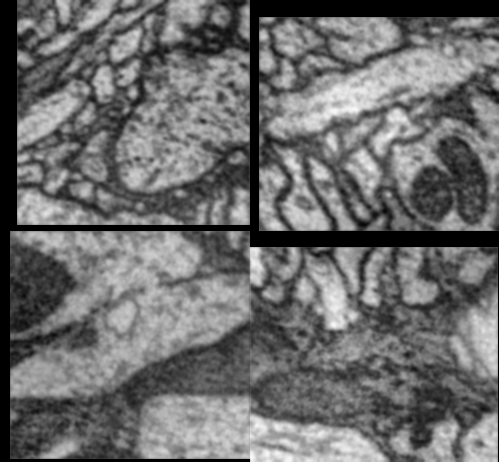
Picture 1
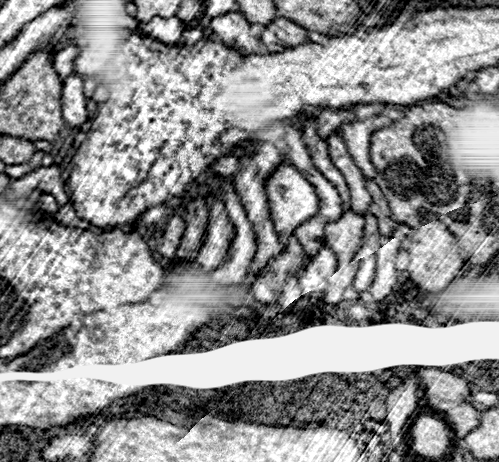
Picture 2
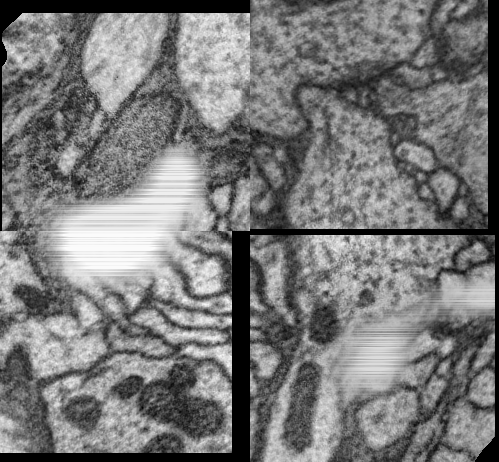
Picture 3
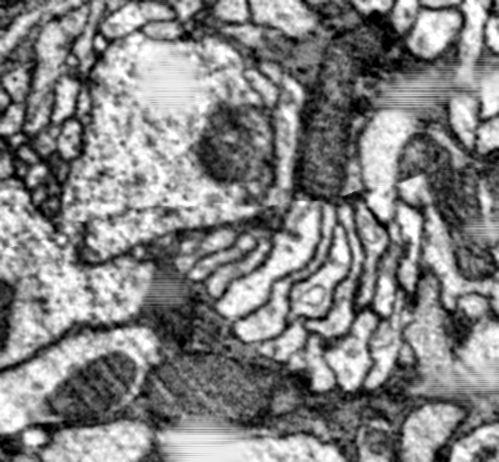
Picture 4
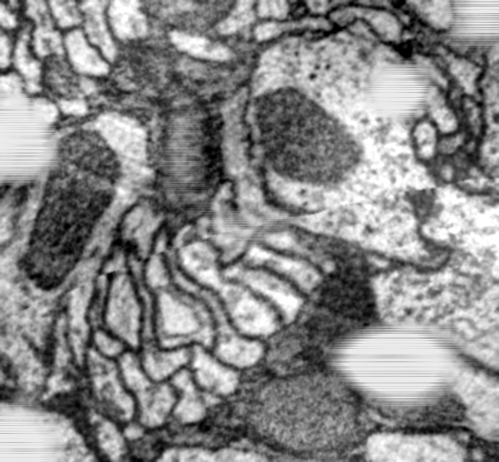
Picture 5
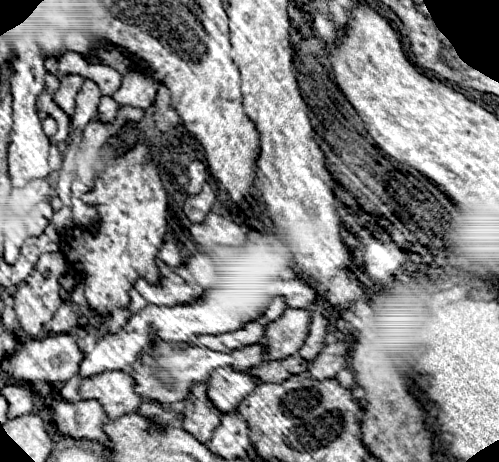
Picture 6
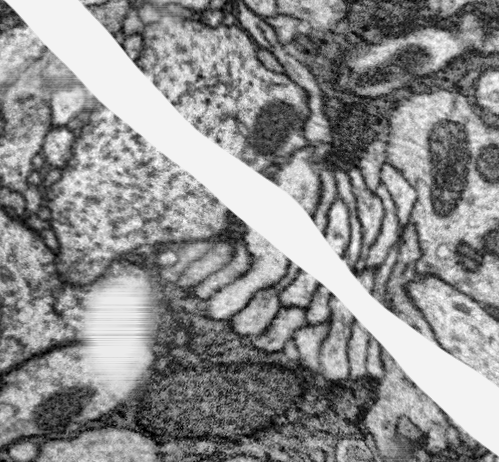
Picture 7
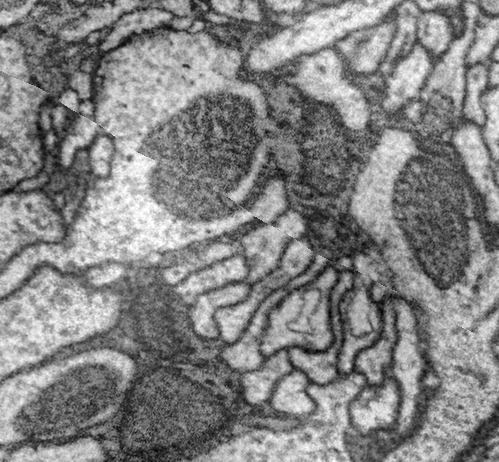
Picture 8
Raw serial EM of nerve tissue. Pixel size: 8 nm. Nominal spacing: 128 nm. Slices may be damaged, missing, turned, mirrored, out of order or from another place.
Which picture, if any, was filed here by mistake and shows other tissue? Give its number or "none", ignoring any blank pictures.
none

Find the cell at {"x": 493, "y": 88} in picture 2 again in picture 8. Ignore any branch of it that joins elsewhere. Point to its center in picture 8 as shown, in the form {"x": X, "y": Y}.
{"x": 476, "y": 157}

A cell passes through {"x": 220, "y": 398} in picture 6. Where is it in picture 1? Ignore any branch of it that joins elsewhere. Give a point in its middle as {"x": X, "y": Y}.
{"x": 367, "y": 171}

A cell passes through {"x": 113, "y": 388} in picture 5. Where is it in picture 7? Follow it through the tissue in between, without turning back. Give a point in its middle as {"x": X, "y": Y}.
{"x": 361, "y": 335}

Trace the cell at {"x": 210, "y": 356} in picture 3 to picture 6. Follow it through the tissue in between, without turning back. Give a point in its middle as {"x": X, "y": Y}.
{"x": 231, "y": 440}

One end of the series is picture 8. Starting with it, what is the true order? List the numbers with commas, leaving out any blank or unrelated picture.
8, 5, 4, 7, 3, 2, 1, 6

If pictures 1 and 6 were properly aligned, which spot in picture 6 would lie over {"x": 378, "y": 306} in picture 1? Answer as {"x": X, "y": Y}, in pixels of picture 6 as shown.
{"x": 372, "y": 296}

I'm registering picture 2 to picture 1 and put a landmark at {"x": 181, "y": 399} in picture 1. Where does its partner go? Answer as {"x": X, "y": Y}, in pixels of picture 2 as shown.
{"x": 166, "y": 425}

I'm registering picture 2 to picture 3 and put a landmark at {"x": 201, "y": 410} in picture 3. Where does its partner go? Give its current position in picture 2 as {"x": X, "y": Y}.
{"x": 422, "y": 151}

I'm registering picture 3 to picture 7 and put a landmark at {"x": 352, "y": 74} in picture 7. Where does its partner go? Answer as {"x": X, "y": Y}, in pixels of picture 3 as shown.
{"x": 313, "y": 396}

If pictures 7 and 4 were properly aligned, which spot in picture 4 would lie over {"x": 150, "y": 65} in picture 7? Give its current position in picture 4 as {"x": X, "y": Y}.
{"x": 111, "y": 83}

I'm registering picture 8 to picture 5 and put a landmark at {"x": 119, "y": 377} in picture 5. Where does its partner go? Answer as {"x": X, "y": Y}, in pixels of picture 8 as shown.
{"x": 367, "y": 368}

